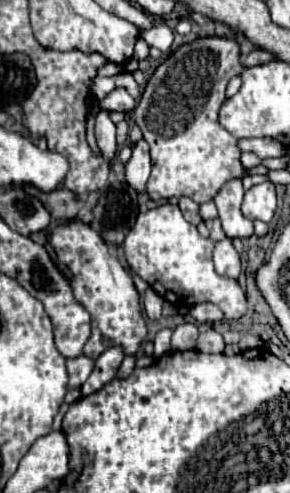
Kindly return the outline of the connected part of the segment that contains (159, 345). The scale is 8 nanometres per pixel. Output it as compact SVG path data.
M164 328L156 334L156 338L154 338L154 358L160 358L160 356L170 352L170 334L172 332L168 328Z

